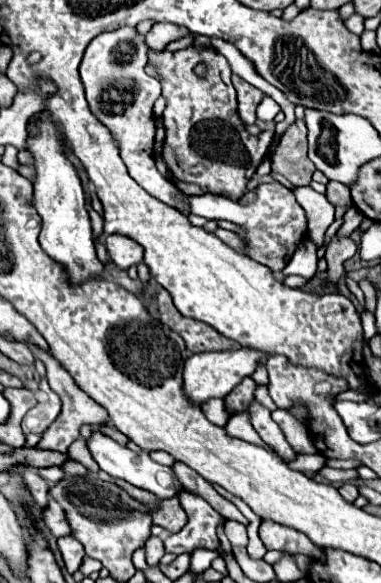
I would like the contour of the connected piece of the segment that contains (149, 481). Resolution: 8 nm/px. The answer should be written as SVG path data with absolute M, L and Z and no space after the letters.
M93 427L93 435L87 441L87 445L89 445L89 451L91 451L93 459L97 461L99 469L109 473L113 479L123 479L123 481L127 481L127 483L131 483L131 485L135 485L139 489L145 489L145 491L153 493L157 499L171 499L171 497L177 497L181 491L187 491L179 483L179 479L177 479L177 475L175 475L175 471L171 467L163 467L163 465L155 463L149 457L149 453L145 453L145 451L143 453L129 451L127 447L123 447L123 445L115 443L113 439L105 437L97 427Z

